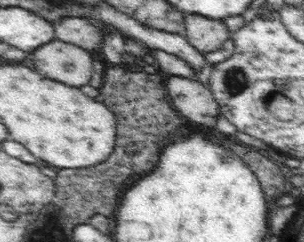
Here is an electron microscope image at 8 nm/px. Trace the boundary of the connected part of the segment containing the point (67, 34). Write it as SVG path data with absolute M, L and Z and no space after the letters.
M62 17L54 23L55 40L78 45L88 52L99 49L102 43L102 29L87 18Z

